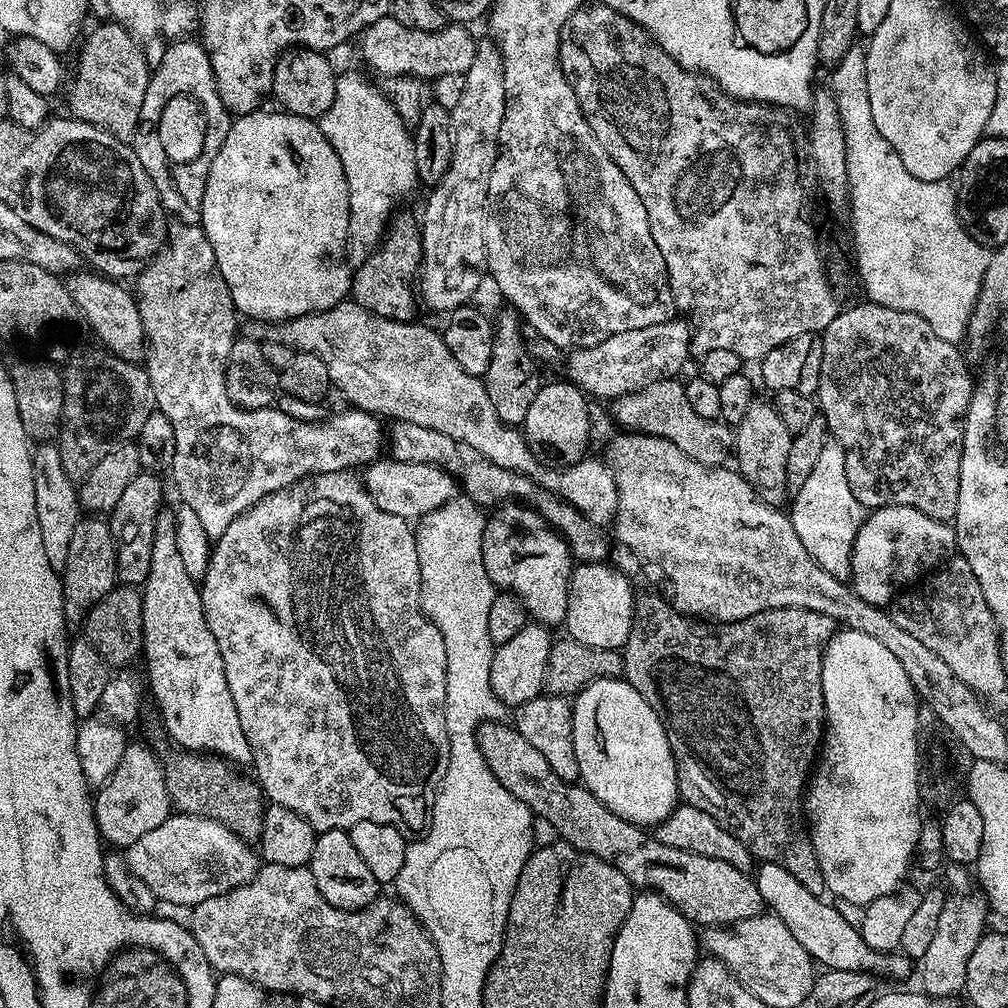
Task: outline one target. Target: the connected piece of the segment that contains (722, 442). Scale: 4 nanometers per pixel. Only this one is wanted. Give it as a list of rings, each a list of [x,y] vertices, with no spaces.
[[[679,379],[655,380],[637,392],[615,397],[612,412],[621,429],[630,432],[645,432],[648,436],[664,438],[674,442],[682,454],[709,466],[720,466],[729,459],[734,448],[734,432],[720,420],[707,420],[702,414],[694,414],[690,401],[686,398],[684,384]]]

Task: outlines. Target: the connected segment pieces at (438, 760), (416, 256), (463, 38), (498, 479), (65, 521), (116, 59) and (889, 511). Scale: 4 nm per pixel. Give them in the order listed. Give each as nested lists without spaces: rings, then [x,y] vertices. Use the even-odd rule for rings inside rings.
[[[349,470],[349,471],[346,471],[346,472],[331,472],[331,473],[330,473],[330,474],[322,474],[322,475],[321,475],[321,476],[313,476],[313,477],[311,477],[311,479],[309,479],[309,480],[308,480],[308,481],[307,481],[307,482],[297,482],[297,483],[295,483],[295,484],[293,484],[293,485],[292,485],[292,487],[290,487],[290,488],[284,488],[284,489],[283,489],[283,490],[281,490],[281,491],[280,491],[280,492],[271,492],[271,494],[269,494],[269,495],[268,495],[268,496],[264,496],[264,497],[262,497],[262,498],[261,498],[261,499],[260,499],[260,500],[259,500],[259,502],[257,502],[257,504],[253,504],[253,505],[252,505],[252,507],[250,507],[250,508],[247,508],[247,509],[246,509],[246,510],[245,510],[245,511],[244,511],[244,513],[242,513],[242,515],[240,515],[240,516],[239,516],[239,517],[238,517],[238,518],[234,518],[234,522],[230,522],[230,526],[226,526],[226,530],[225,530],[225,531],[224,531],[224,532],[223,532],[223,534],[221,534],[221,536],[219,536],[219,537],[218,537],[218,538],[217,538],[217,540],[215,540],[215,541],[214,541],[214,547],[213,547],[213,550],[212,550],[212,555],[211,555],[211,556],[210,556],[210,557],[209,557],[209,560],[208,560],[208,569],[207,569],[207,570],[206,570],[206,574],[205,574],[205,575],[204,575],[204,579],[203,579],[203,581],[202,581],[202,587],[201,587],[201,588],[200,588],[200,597],[201,597],[201,598],[202,598],[202,606],[203,606],[203,607],[204,607],[204,613],[205,613],[205,614],[206,614],[206,622],[207,622],[207,623],[208,623],[208,625],[209,625],[209,626],[210,626],[210,634],[214,634],[214,642],[218,642],[218,650],[219,650],[219,651],[220,651],[220,653],[221,653],[221,654],[222,654],[222,666],[223,666],[223,667],[224,667],[224,669],[225,669],[225,670],[226,670],[226,682],[227,682],[227,683],[228,683],[228,684],[229,684],[229,685],[230,685],[230,698],[234,698],[234,710],[238,710],[238,722],[242,722],[242,734],[243,734],[243,735],[244,735],[244,737],[245,737],[245,738],[246,738],[246,742],[247,742],[247,743],[248,743],[248,745],[249,745],[249,746],[250,746],[250,750],[251,750],[251,751],[252,751],[252,762],[251,762],[251,767],[252,767],[252,768],[253,768],[253,769],[255,769],[255,768],[256,768],[256,772],[255,772],[255,771],[254,771],[254,776],[255,776],[255,779],[256,779],[256,780],[257,780],[257,781],[258,781],[258,783],[259,783],[259,785],[260,785],[260,791],[261,791],[261,792],[263,792],[263,793],[264,793],[264,795],[265,795],[265,797],[267,797],[267,799],[268,799],[268,800],[269,800],[269,801],[271,801],[271,803],[274,803],[274,804],[277,804],[277,805],[278,805],[278,806],[286,806],[286,810],[294,810],[294,814],[302,814],[302,818],[306,818],[306,822],[310,822],[310,826],[311,826],[311,827],[312,827],[312,828],[313,828],[313,829],[314,829],[314,830],[315,830],[315,831],[316,831],[316,832],[317,832],[317,833],[318,833],[318,834],[319,834],[319,833],[321,833],[321,832],[329,832],[329,831],[330,831],[330,830],[334,830],[334,829],[335,829],[335,828],[343,828],[343,829],[345,829],[345,830],[347,830],[347,829],[350,829],[350,828],[353,828],[353,826],[354,826],[354,825],[355,825],[355,824],[357,824],[357,823],[358,823],[358,822],[382,822],[382,823],[383,823],[383,824],[389,824],[389,825],[390,825],[390,826],[394,826],[394,830],[398,830],[398,831],[399,831],[399,832],[400,832],[400,833],[401,833],[401,834],[403,834],[403,835],[404,835],[404,837],[405,837],[405,838],[416,838],[416,837],[419,837],[419,836],[420,836],[420,835],[421,835],[421,834],[423,834],[423,833],[425,833],[425,832],[427,832],[427,831],[428,831],[428,822],[429,822],[429,820],[431,820],[431,819],[432,819],[432,807],[433,807],[433,806],[434,806],[434,798],[435,798],[435,797],[436,797],[436,791],[437,791],[437,790],[438,790],[438,786],[439,786],[439,785],[440,785],[440,783],[441,783],[441,782],[442,782],[442,778],[443,778],[443,777],[444,777],[444,775],[445,775],[445,774],[446,774],[446,766],[450,766],[450,738],[449,738],[449,737],[448,737],[448,735],[447,735],[447,734],[446,734],[446,710],[445,710],[445,709],[444,709],[444,707],[445,707],[445,706],[446,706],[446,642],[442,642],[442,634],[438,634],[438,626],[434,626],[434,622],[430,622],[430,621],[429,621],[429,620],[428,620],[428,615],[426,615],[426,614],[425,614],[425,613],[424,613],[424,611],[423,611],[423,610],[422,610],[422,606],[421,606],[421,605],[420,605],[420,567],[419,567],[419,566],[418,566],[418,546],[417,546],[417,545],[416,545],[416,533],[415,533],[415,531],[414,531],[414,528],[413,528],[413,525],[412,525],[412,524],[411,524],[411,523],[409,523],[409,521],[406,521],[406,520],[403,520],[403,519],[402,519],[402,518],[398,518],[398,517],[397,517],[397,516],[395,516],[395,515],[394,515],[394,514],[386,514],[386,510],[382,510],[382,509],[381,509],[381,508],[380,508],[380,507],[379,507],[379,506],[377,506],[377,504],[376,504],[376,503],[375,503],[375,502],[373,502],[373,500],[372,500],[372,495],[371,495],[371,494],[370,494],[370,493],[369,493],[369,492],[368,492],[368,490],[367,490],[367,488],[365,488],[365,486],[364,486],[364,482],[363,482],[363,479],[361,479],[361,477],[360,477],[360,476],[359,476],[359,475],[357,475],[357,473],[356,473],[356,472],[355,472],[355,471],[352,471],[352,470]]]
[[[401,211],[393,215],[379,248],[366,258],[366,262],[355,265],[350,276],[350,296],[366,310],[391,320],[411,321],[418,308],[418,277],[422,242],[420,241],[421,221],[410,213]]]
[[[390,14],[378,18],[378,22],[369,24],[359,37],[360,52],[364,60],[380,76],[395,78],[399,76],[416,76],[423,82],[432,82],[446,74],[464,75],[474,62],[477,41],[472,40],[467,27],[455,22],[439,28],[437,32],[414,30],[402,26]]]
[[[405,420],[395,421],[392,429],[386,432],[386,452],[391,459],[398,462],[418,462],[419,464],[433,464],[458,478],[459,487],[467,499],[481,506],[499,506],[505,501],[523,502],[536,509],[540,517],[550,528],[555,528],[560,537],[568,544],[573,557],[586,564],[598,564],[609,559],[608,540],[603,536],[597,525],[589,522],[581,512],[571,508],[565,500],[560,500],[553,492],[546,492],[540,485],[534,483],[529,476],[518,474],[514,470],[506,470],[496,466],[474,446],[466,446],[450,434],[442,434],[438,430],[430,430],[430,426],[414,426],[414,422]]]
[[[44,442],[33,451],[32,469],[34,470],[34,510],[38,514],[38,527],[42,529],[42,546],[46,550],[46,558],[54,571],[63,573],[66,566],[66,554],[70,551],[70,538],[74,535],[74,526],[82,518],[77,485],[66,474],[62,466],[62,454],[59,447],[52,442]]]
[[[107,23],[98,25],[80,48],[68,104],[75,119],[98,126],[119,140],[128,142],[135,137],[136,127],[140,125],[142,98],[146,98],[150,65],[144,56],[144,49],[121,24]]]
[[[895,504],[885,508],[871,509],[865,515],[864,525],[860,527],[852,543],[850,587],[866,602],[881,606],[891,605],[901,589],[919,581],[925,574],[939,569],[956,551],[956,529],[951,523],[930,518],[922,514],[922,510],[910,506]]]

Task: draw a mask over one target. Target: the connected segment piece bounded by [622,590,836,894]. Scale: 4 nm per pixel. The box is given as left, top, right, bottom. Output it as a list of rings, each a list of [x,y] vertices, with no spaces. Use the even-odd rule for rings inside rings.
[[[636,592],[634,618],[630,626],[630,638],[626,638],[622,655],[624,657],[623,679],[627,680],[654,711],[659,712],[665,728],[668,730],[668,741],[676,759],[676,781],[680,787],[683,803],[701,808],[710,818],[714,818],[726,831],[734,834],[752,852],[757,861],[776,865],[777,868],[790,870],[806,890],[817,894],[825,891],[822,878],[822,866],[818,866],[818,854],[812,845],[812,837],[806,827],[806,816],[802,811],[802,797],[806,792],[806,785],[810,780],[810,773],[814,768],[814,761],[822,748],[822,741],[826,731],[824,718],[824,695],[822,686],[814,682],[814,667],[819,665],[822,653],[836,633],[835,621],[816,611],[801,608],[771,608],[765,612],[754,614],[750,618],[729,620],[727,622],[704,622],[687,620],[680,612],[675,612],[666,601],[652,592]]]

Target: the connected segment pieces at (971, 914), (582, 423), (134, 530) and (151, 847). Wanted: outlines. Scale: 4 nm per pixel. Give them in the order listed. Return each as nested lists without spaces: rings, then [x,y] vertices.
[[[952,894],[945,899],[942,915],[938,918],[938,930],[930,941],[930,950],[926,950],[924,957],[918,961],[919,987],[931,996],[959,997],[964,992],[970,954],[974,954],[974,946],[978,946],[986,931],[984,923],[990,917],[990,907],[984,896],[976,894],[969,900],[963,900],[960,896],[963,895]]]
[[[541,383],[534,402],[530,402],[530,410],[526,410],[522,425],[524,437],[528,440],[532,452],[538,459],[552,466],[576,464],[585,459],[588,435],[592,432],[592,420],[588,417],[589,397],[575,384],[563,383]]]
[[[141,470],[111,510],[112,537],[116,543],[116,579],[121,585],[143,586],[150,574],[156,523],[165,507],[164,484],[160,480],[163,479],[157,473]]]
[[[170,815],[162,826],[131,844],[126,855],[130,870],[154,890],[157,900],[191,906],[249,884],[258,867],[257,853],[249,841],[238,838],[222,822],[205,816]]]

